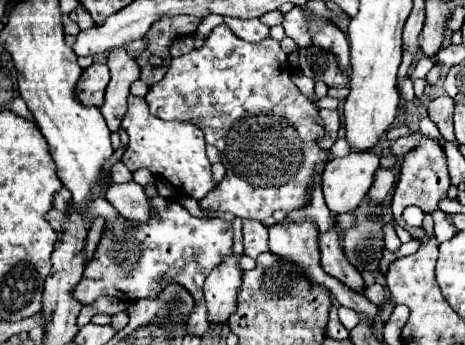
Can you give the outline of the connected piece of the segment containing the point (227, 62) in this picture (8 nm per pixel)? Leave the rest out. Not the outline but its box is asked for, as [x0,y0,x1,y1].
[146,23,328,227]

